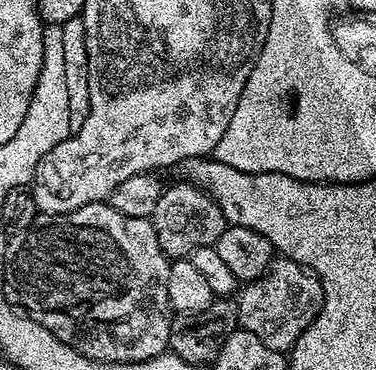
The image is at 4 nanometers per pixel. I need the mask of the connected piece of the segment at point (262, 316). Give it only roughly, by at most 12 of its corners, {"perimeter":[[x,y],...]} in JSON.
{"perimeter":[[277,255],[239,289],[238,324],[287,353],[323,304],[320,279]]}

